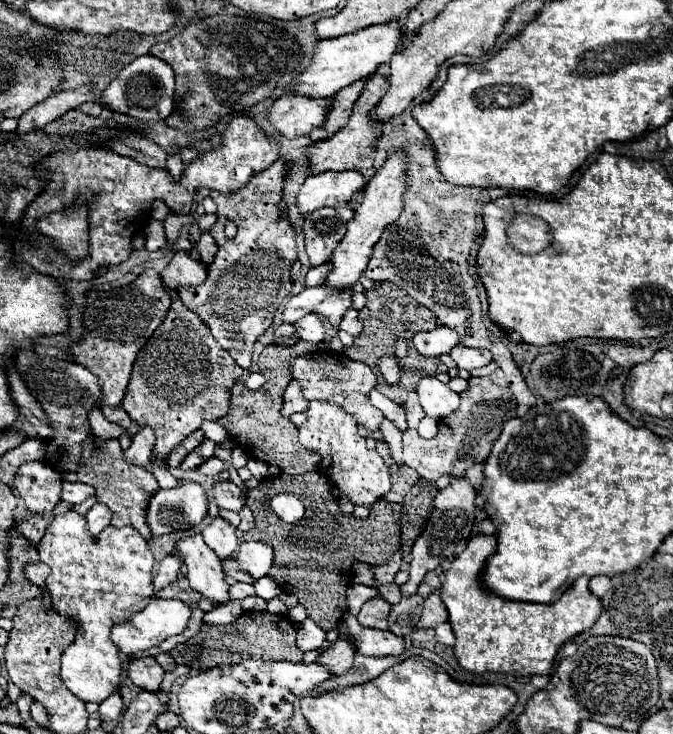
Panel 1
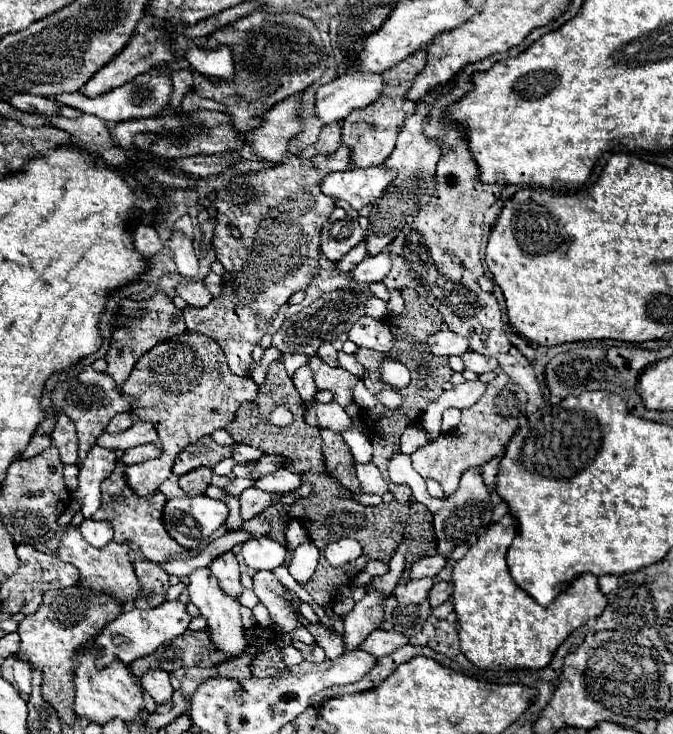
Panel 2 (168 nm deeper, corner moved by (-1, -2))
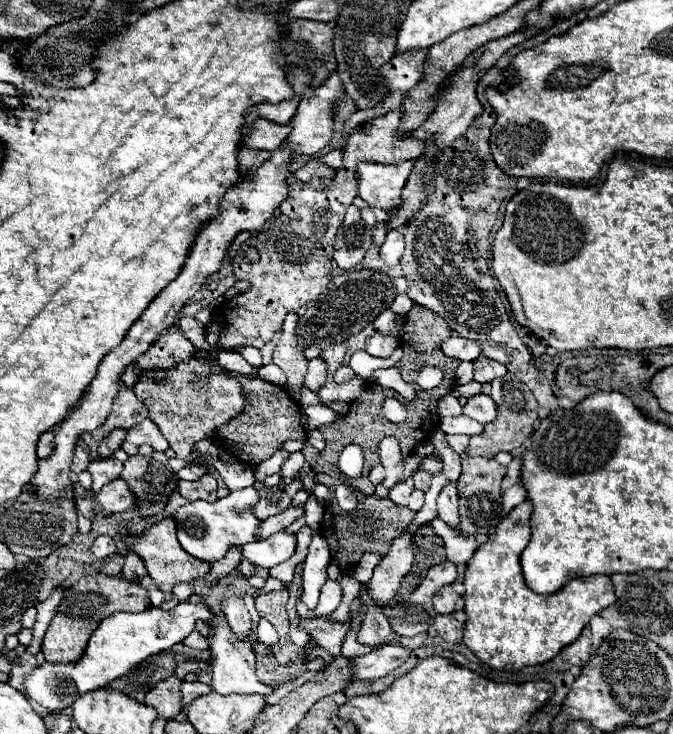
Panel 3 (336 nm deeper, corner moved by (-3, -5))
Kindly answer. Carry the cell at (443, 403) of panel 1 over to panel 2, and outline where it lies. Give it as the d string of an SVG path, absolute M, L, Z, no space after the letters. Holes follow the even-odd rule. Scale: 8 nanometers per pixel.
M450 409L442 413L442 431L452 431L460 421L460 411L458 409Z

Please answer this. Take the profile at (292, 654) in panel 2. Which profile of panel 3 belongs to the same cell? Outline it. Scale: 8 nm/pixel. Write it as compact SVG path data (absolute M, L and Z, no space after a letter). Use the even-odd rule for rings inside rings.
M214 614L214 634L208 636L210 640L210 652L212 652L212 688L222 694L258 694L258 696L270 696L273 692L271 686L262 684L256 678L256 660L254 660L254 652L250 648L248 640L238 640L232 630L228 628L228 622L224 618L218 618Z

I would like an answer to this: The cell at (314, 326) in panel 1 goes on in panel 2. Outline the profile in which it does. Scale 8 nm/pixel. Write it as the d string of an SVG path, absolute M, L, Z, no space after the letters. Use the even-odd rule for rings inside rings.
M322 343L322 347L318 349L318 357L320 357L324 363L328 363L328 365L338 367L338 361L336 361L336 349L332 347L332 343Z

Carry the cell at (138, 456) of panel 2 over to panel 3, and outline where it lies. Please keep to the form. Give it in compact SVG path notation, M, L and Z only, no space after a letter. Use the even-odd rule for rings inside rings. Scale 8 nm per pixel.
M162 452L128 458L120 478L130 486L136 498L136 508L144 518L162 514L168 498L178 488L178 478L170 470L168 458Z

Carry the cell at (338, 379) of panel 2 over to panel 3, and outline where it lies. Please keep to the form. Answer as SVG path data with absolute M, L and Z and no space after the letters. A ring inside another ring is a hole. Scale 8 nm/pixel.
M340 342L340 344L332 344L332 346L322 352L322 358L328 362L330 374L334 374L340 368L340 364L342 364L346 355L346 350L348 350L348 344Z

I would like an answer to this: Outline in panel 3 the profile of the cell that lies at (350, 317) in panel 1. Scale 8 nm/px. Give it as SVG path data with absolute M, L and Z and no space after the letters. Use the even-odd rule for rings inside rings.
M374 334L372 338L368 338L368 344L366 344L366 352L370 356L378 356L378 358L388 358L394 348L398 346L398 340L392 338L392 336L382 336L382 334Z

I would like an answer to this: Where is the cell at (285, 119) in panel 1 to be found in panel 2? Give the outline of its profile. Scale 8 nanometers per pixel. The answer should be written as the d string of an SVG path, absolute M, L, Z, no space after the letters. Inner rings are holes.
M354 73L342 75L336 81L320 85L316 89L314 115L322 125L344 119L352 109L366 107L382 93L384 81L380 75L372 73Z

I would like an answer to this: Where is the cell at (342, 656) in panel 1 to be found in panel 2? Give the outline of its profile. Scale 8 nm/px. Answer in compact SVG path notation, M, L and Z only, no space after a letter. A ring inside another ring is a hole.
M368 591L366 597L362 601L358 601L354 605L354 609L344 617L344 631L342 631L342 641L344 641L344 649L346 651L354 651L362 645L362 641L374 631L380 627L380 621L382 621L382 605L380 601L384 599L382 593L378 591Z

